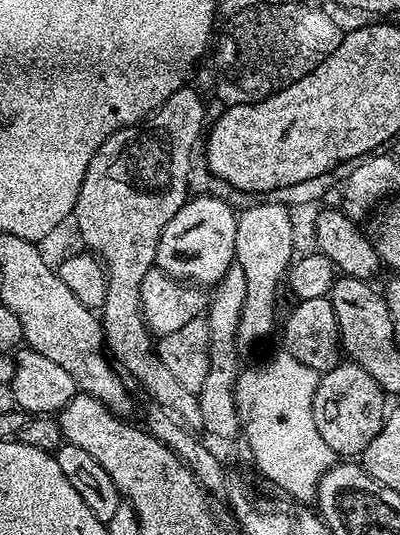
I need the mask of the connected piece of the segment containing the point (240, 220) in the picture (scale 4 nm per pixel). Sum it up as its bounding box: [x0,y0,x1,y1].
[236,203,294,346]

